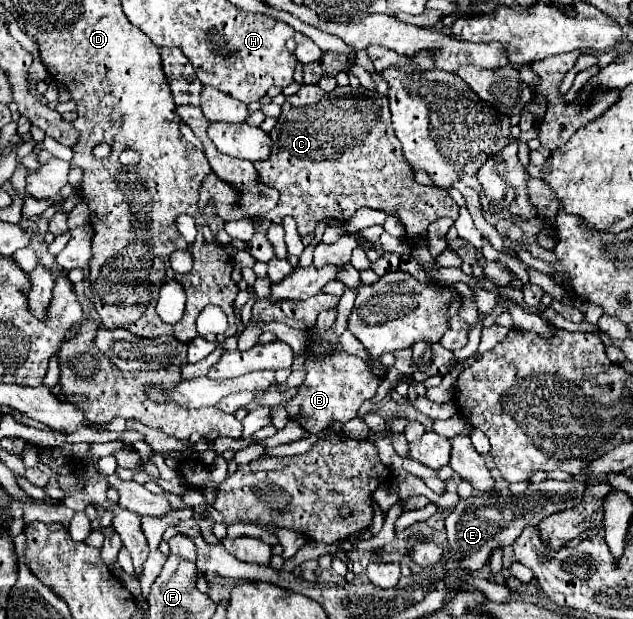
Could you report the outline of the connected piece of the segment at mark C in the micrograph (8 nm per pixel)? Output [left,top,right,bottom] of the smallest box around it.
[256,84,460,240]

